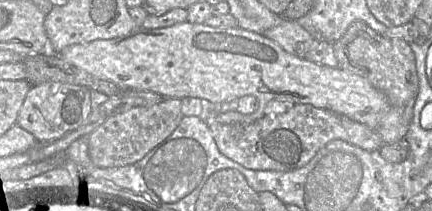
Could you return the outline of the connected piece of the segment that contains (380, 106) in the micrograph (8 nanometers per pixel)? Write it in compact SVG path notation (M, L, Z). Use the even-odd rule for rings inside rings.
M191 22L159 29L136 28L129 34L115 39L67 46L58 55L65 62L97 78L114 82L130 90L152 91L164 98L195 97L207 101L209 106L216 106L252 95L264 107L273 100L310 104L316 108L345 115L368 126L381 136L385 144L393 144L405 138L408 130L408 127L403 125L403 108L392 106L387 97L366 78L339 66L320 65L292 55L266 36L242 28L219 28Z

